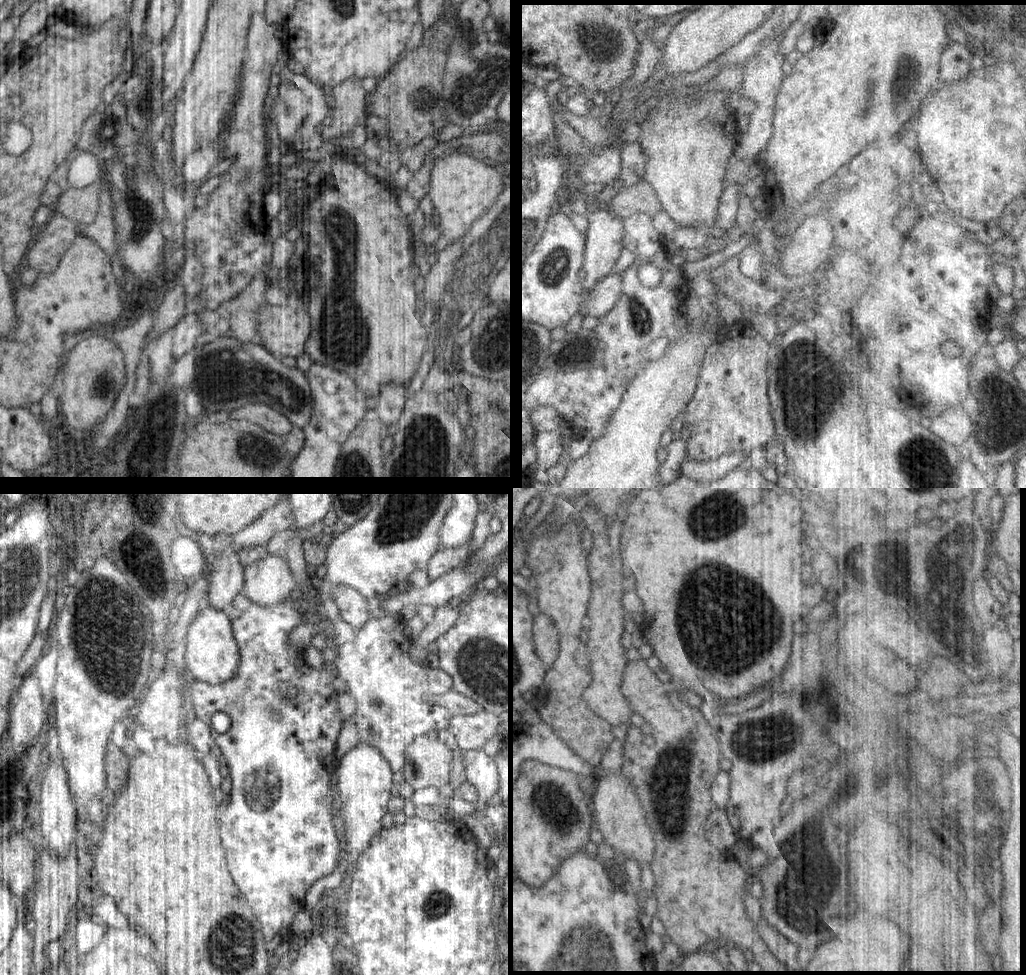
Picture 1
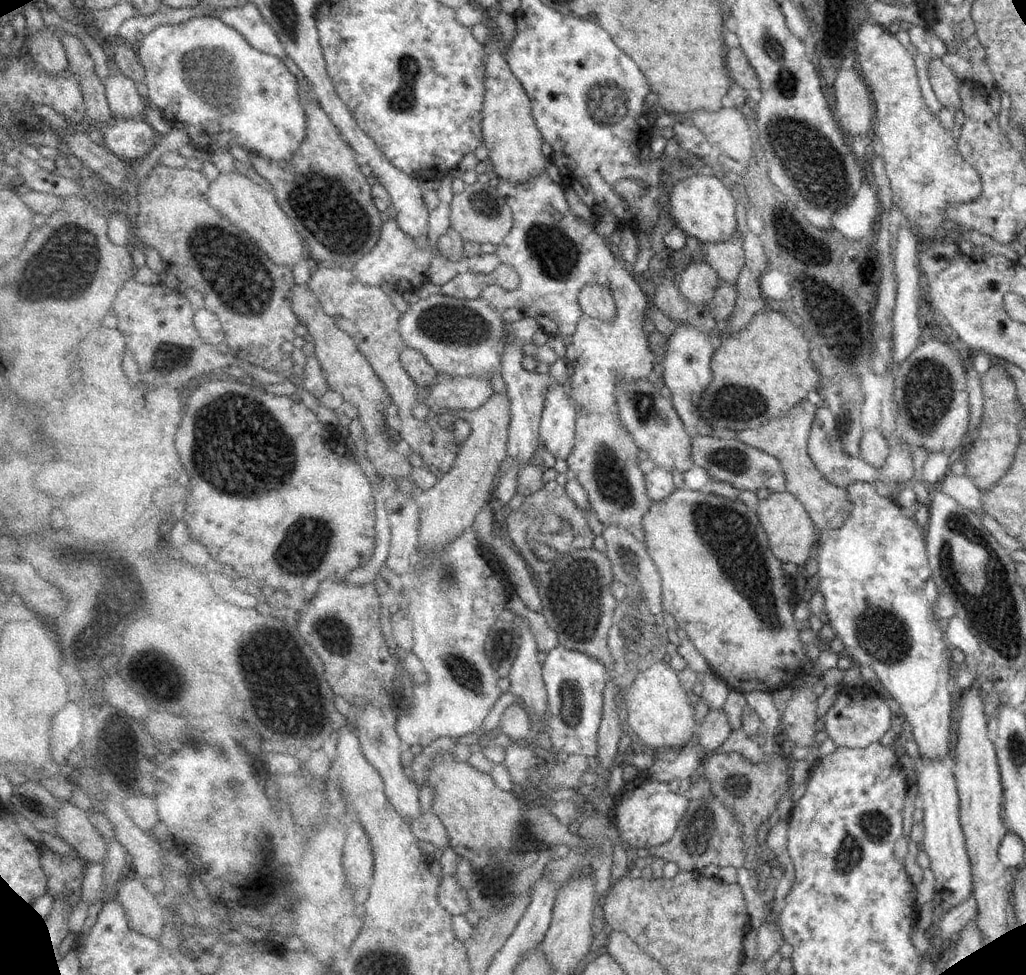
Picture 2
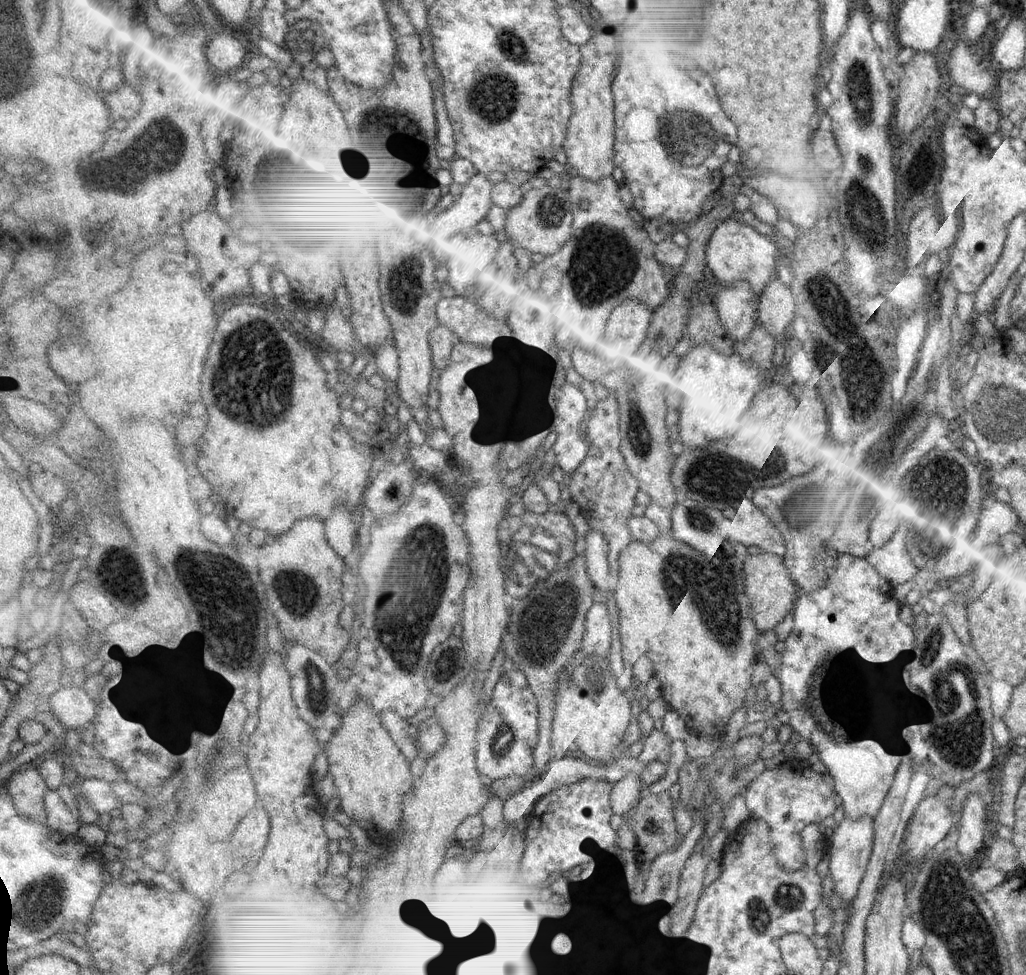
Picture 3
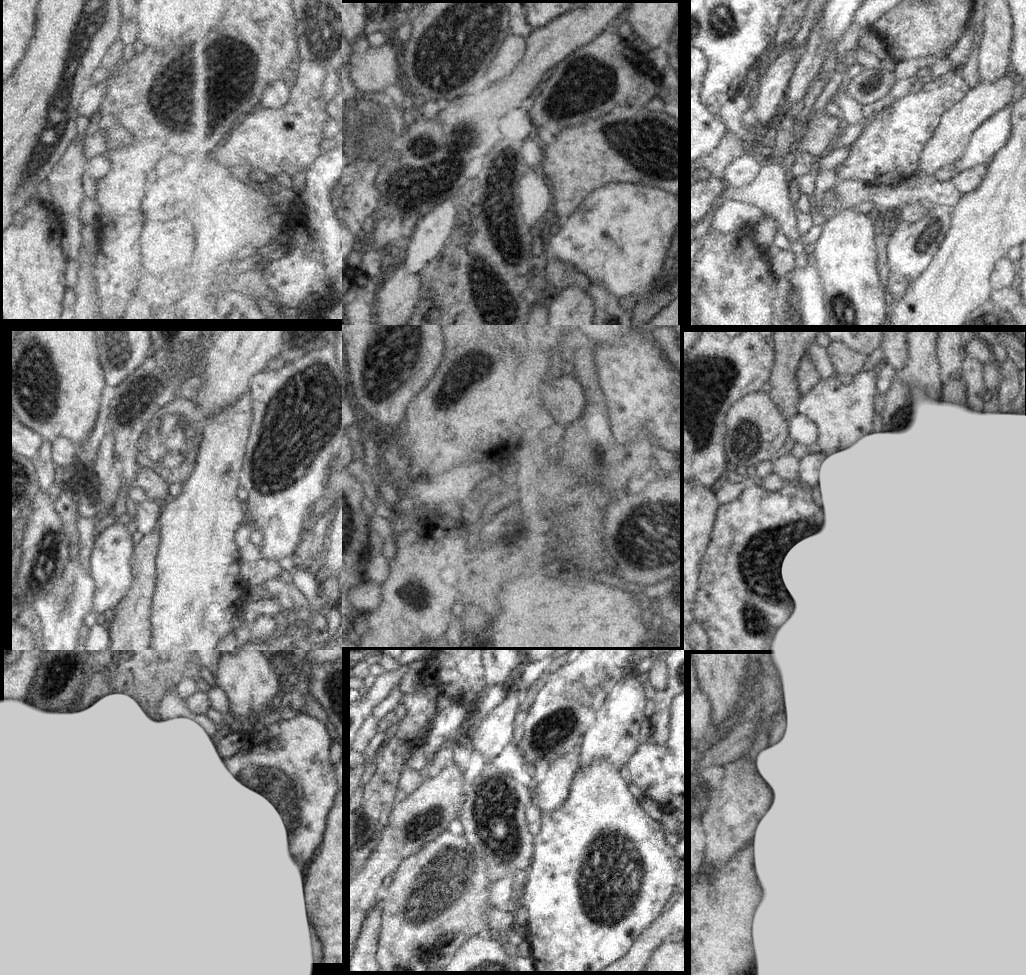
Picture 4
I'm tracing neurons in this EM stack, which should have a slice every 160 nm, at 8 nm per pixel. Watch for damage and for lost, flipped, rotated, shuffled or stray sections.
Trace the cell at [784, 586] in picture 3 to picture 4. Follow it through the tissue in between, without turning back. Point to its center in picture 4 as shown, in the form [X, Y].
[655, 11]

